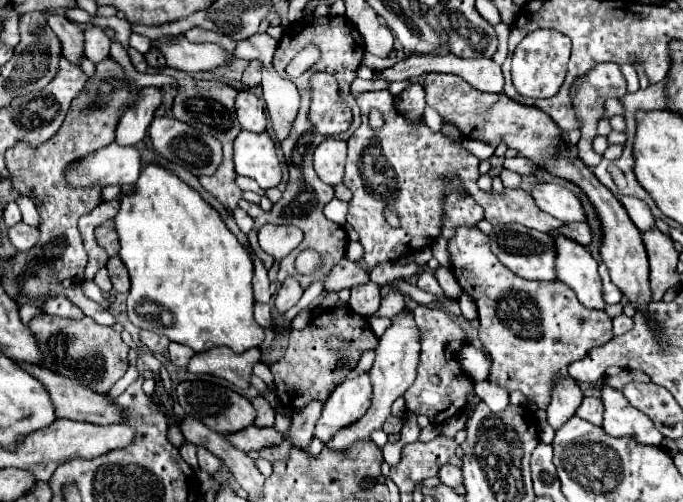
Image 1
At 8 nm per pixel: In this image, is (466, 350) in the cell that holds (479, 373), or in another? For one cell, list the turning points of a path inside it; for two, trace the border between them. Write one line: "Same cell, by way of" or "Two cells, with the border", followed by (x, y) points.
Same cell, by way of (474, 362)

